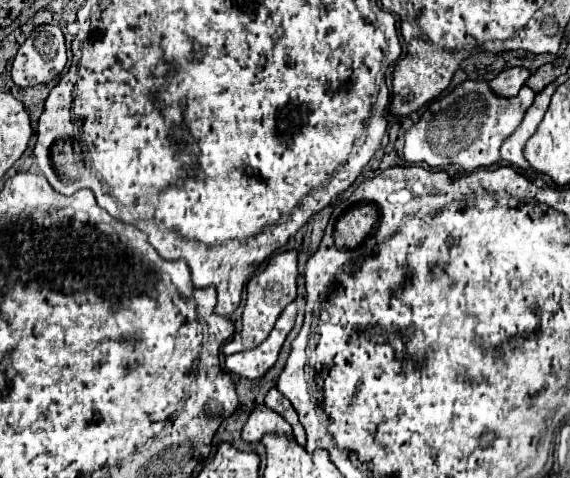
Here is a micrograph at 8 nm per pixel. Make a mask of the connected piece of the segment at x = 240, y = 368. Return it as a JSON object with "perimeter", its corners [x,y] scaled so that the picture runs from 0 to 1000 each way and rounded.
{"perimeter":[[[511,632],[493,653],[493,661],[489,661],[482,686],[475,690],[472,707],[444,732],[398,745],[395,749],[395,770],[402,778],[430,787],[430,791],[458,791],[486,757],[489,732],[493,732],[504,699],[511,695],[511,686],[518,678],[518,661],[521,661],[521,636]]]}

